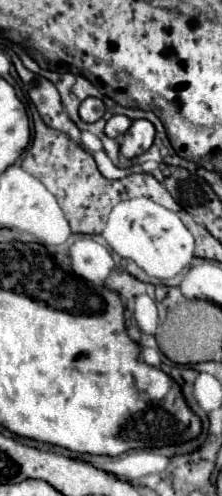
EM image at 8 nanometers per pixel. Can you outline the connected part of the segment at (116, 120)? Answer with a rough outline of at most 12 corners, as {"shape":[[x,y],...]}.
{"shape":[[113,115],[105,125],[105,135],[119,139],[131,125],[125,115]]}

